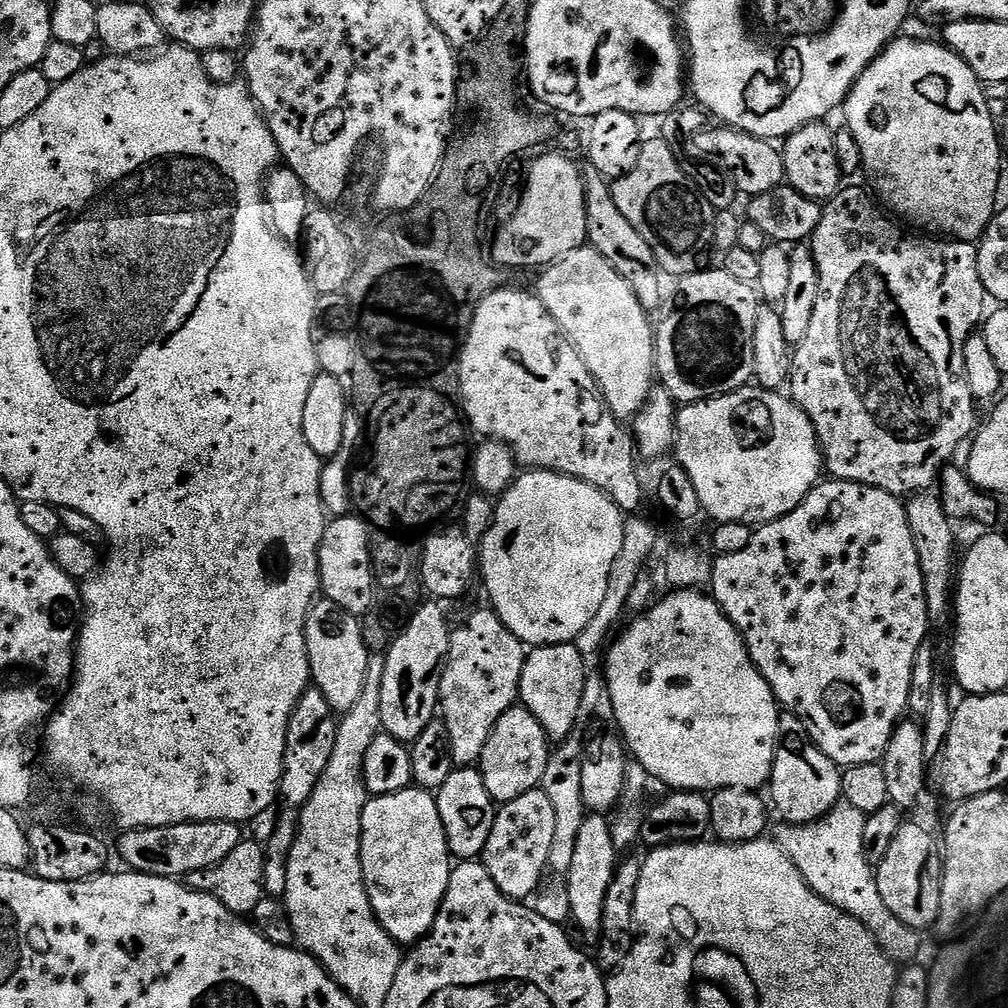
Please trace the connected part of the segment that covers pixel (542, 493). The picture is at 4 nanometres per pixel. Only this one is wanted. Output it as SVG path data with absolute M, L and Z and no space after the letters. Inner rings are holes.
M528 470L517 475L508 491L499 497L489 532L478 545L478 572L481 577L484 575L484 588L488 591L489 600L487 603L492 611L498 614L498 618L502 618L502 622L508 627L510 634L517 636L525 646L571 644L577 638L583 637L594 618L594 614L598 614L598 606L602 606L602 602L606 598L610 566L614 566L614 558L618 558L618 550L622 550L625 519L625 513L620 511L619 506L606 493L578 478L564 476L560 472L541 472L539 470Z

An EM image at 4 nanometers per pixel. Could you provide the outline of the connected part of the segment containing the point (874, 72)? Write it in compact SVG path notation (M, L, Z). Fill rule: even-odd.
M897 38L872 61L872 65L865 70L856 80L856 85L850 90L848 99L842 105L844 120L847 131L854 134L854 142L858 142L858 150L862 150L863 171L868 172L872 184L876 187L875 195L882 201L883 207L889 213L895 214L901 221L915 226L928 234L939 234L944 238L954 240L979 241L988 224L998 211L996 204L996 191L1000 188L1000 136L996 133L996 124L990 97L988 98L985 85L980 79L962 62L957 52L951 52L948 45L943 42L935 44L932 40L904 40Z

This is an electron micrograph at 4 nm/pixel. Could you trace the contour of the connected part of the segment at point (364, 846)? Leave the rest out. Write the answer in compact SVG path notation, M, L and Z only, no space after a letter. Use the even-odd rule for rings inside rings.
M413 786L385 796L372 796L362 810L360 865L370 906L382 930L386 930L389 938L401 946L412 946L423 940L432 931L454 867L454 857L448 850L446 830L438 814L435 795Z

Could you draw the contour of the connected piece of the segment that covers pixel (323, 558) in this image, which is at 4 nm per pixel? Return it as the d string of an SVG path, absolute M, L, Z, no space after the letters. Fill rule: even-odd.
M337 515L324 525L320 543L320 586L323 595L350 615L360 618L374 603L370 528L359 515Z

